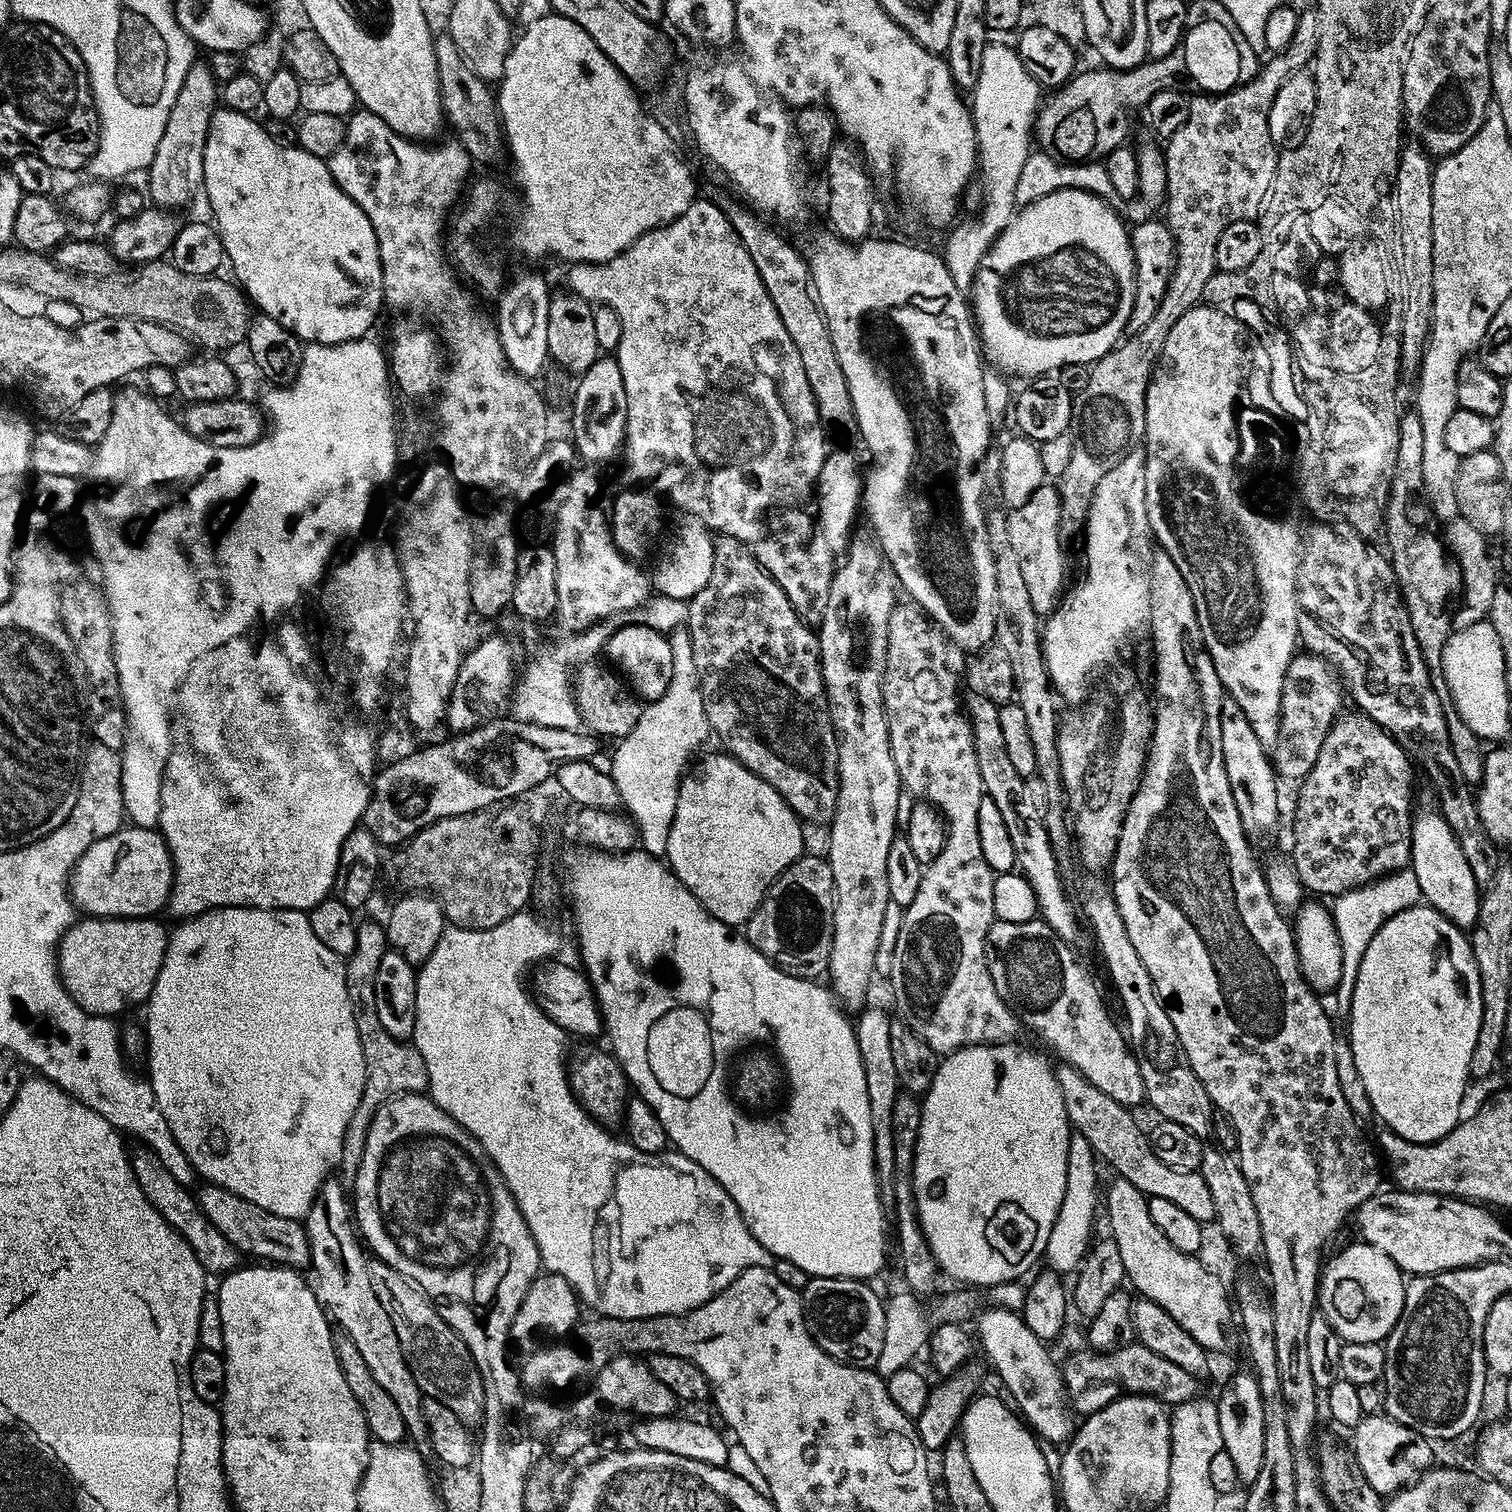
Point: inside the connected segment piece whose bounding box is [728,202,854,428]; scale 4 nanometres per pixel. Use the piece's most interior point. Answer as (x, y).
(784, 270)

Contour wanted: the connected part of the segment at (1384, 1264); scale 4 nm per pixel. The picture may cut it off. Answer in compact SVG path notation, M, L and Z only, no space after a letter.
M1363 1242L1344 1248L1323 1265L1318 1285L1318 1308L1330 1326L1349 1344L1387 1341L1404 1309L1405 1277L1382 1250Z

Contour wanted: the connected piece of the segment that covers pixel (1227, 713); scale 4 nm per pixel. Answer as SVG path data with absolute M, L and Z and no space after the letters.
M1225 699L1220 705L1220 730L1226 778L1230 778L1230 790L1234 794L1240 817L1244 820L1244 830L1249 834L1268 832L1276 824L1276 784L1278 785L1278 777L1269 753L1264 751L1262 742L1258 742L1258 734L1254 734L1254 726L1250 726L1246 714L1242 714L1233 700Z

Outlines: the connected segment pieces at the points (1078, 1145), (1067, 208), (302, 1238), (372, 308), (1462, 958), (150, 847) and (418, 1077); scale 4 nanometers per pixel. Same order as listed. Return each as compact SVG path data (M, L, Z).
M1078 1134L1069 1135L1066 1154L1066 1194L1062 1194L1062 1206L1058 1206L1058 1218L1054 1218L1054 1230L1046 1242L1043 1259L1048 1260L1047 1267L1061 1274L1075 1273L1084 1263L1084 1257L1093 1243L1092 1223L1096 1220L1096 1199L1101 1199L1102 1184L1096 1173L1098 1157L1096 1151Z
M1063 188L1054 194L1039 196L1032 204L1023 205L1013 215L1012 221L1002 230L1002 234L992 244L986 257L986 267L979 273L978 289L980 288L980 308L984 312L1004 312L1005 301L1002 299L1002 286L996 281L996 272L1002 278L1008 278L1016 266L1022 262L1033 261L1052 252L1052 249L1064 248L1064 256L1072 260L1072 284L1064 288L1064 292L1070 292L1080 302L1080 318L1074 318L1074 322L1082 322L1082 330L1088 330L1090 335L1074 336L1068 339L1041 340L1037 339L1037 333L1032 329L1022 329L1022 352L1026 350L1028 358L1064 358L1058 362L1058 370L1067 369L1074 364L1091 366L1101 357L1111 352L1120 343L1125 335L1132 302L1129 294L1136 288L1135 265L1132 258L1132 238L1129 225L1120 223L1120 216L1111 208L1109 201L1103 196L1095 196L1093 192L1083 192L1077 188Z
M205 1183L203 1187L198 1192L200 1209L206 1214L206 1218L210 1218L210 1222L214 1222L222 1238L236 1247L237 1252L245 1257L256 1256L252 1258L277 1266L291 1266L296 1270L304 1270L311 1265L308 1231L301 1221L282 1218L282 1214L270 1214L270 1210L262 1210L262 1206L254 1206L254 1202L246 1202L246 1198L216 1184Z
M217 107L212 115L212 121L208 127L208 137L204 147L204 182L202 185L203 195L208 195L208 204L212 207L211 219L214 227L220 234L220 241L224 247L224 255L227 263L232 263L231 275L235 283L242 289L245 297L253 305L256 304L261 313L274 322L294 333L301 342L313 344L341 344L347 340L358 340L369 335L372 323L376 320L380 308L385 307L384 283L382 282L382 262L378 254L378 240L374 234L374 226L370 226L370 218L352 201L334 182L327 163L323 159L307 153L299 146L285 148L278 146L274 138L264 129L259 119L253 118L247 112L236 112L232 108Z
M1421 902L1414 908L1407 908L1394 914L1381 928L1376 931L1374 938L1370 938L1370 946L1366 946L1366 954L1360 963L1360 969L1354 982L1352 999L1352 1021L1346 1026L1349 1044L1354 1054L1354 1066L1358 1068L1359 1077L1366 1086L1366 1094L1372 1103L1373 1113L1385 1120L1387 1127L1415 1144L1435 1144L1448 1131L1455 1128L1462 1119L1460 1103L1464 1100L1464 1087L1470 1084L1470 1062L1474 1054L1474 1046L1478 1042L1478 1026L1482 1026L1482 986L1478 978L1478 966L1474 962L1471 939L1465 929L1450 922L1437 908L1429 908Z
M122 826L106 838L98 838L82 858L72 867L70 895L73 905L80 908L85 917L89 916L142 916L152 918L159 908L163 909L172 892L172 855L168 853L168 843L156 828Z
M368 920L365 924L362 922L356 924L356 934L357 934L357 944L354 946L354 950L352 953L346 957L346 963L344 965L344 969L346 970L346 990L350 994L350 1002L354 1006L354 1018L358 1022L358 1034L362 1038L362 1054L366 1054L366 1086L362 1090L362 1098L358 1102L358 1110L354 1110L354 1114L350 1116L350 1123L346 1126L346 1134L343 1138L343 1146L342 1146L342 1158L340 1159L338 1168L339 1171L344 1171L348 1178L355 1177L356 1171L358 1170L358 1166L362 1162L362 1150L366 1150L366 1134L370 1130L370 1122L374 1118L374 1114L377 1110L380 1109L382 1105L385 1104L387 1100L391 1100L393 1096L403 1096L405 1094L420 1094L427 1089L428 1086L428 1071L426 1070L426 1062L422 1058L422 1054L418 1049L415 1048L411 1043L399 1040L398 1038L394 1038L391 1034L386 1030L386 1026L382 1026L382 1021L378 1018L378 1009L374 1007L374 982L376 981L376 975L378 974L378 966L382 963L382 954L386 954L390 951L390 945L388 943L388 933L386 931L385 925L383 923L375 924L374 921Z

